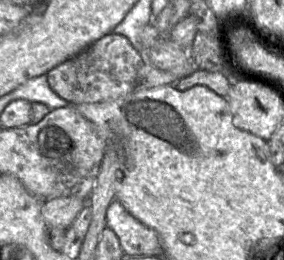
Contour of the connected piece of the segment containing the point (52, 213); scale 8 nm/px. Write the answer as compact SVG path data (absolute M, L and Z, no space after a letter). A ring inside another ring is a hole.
M74 196L53 198L44 201L41 214L48 228L67 229L87 204L87 200Z

